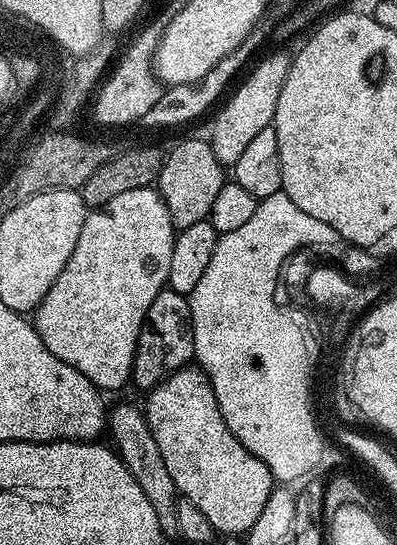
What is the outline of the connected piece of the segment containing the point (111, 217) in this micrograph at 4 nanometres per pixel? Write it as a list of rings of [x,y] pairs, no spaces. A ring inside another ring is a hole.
[[[154,186],[117,193],[113,201],[88,210],[73,257],[69,257],[65,269],[61,269],[57,281],[53,281],[49,293],[45,293],[33,312],[33,322],[41,341],[45,341],[45,349],[53,357],[61,357],[65,365],[73,365],[77,373],[85,373],[100,392],[128,386],[141,325],[149,313],[149,305],[153,305],[153,297],[167,287],[176,234],[169,209]]]

